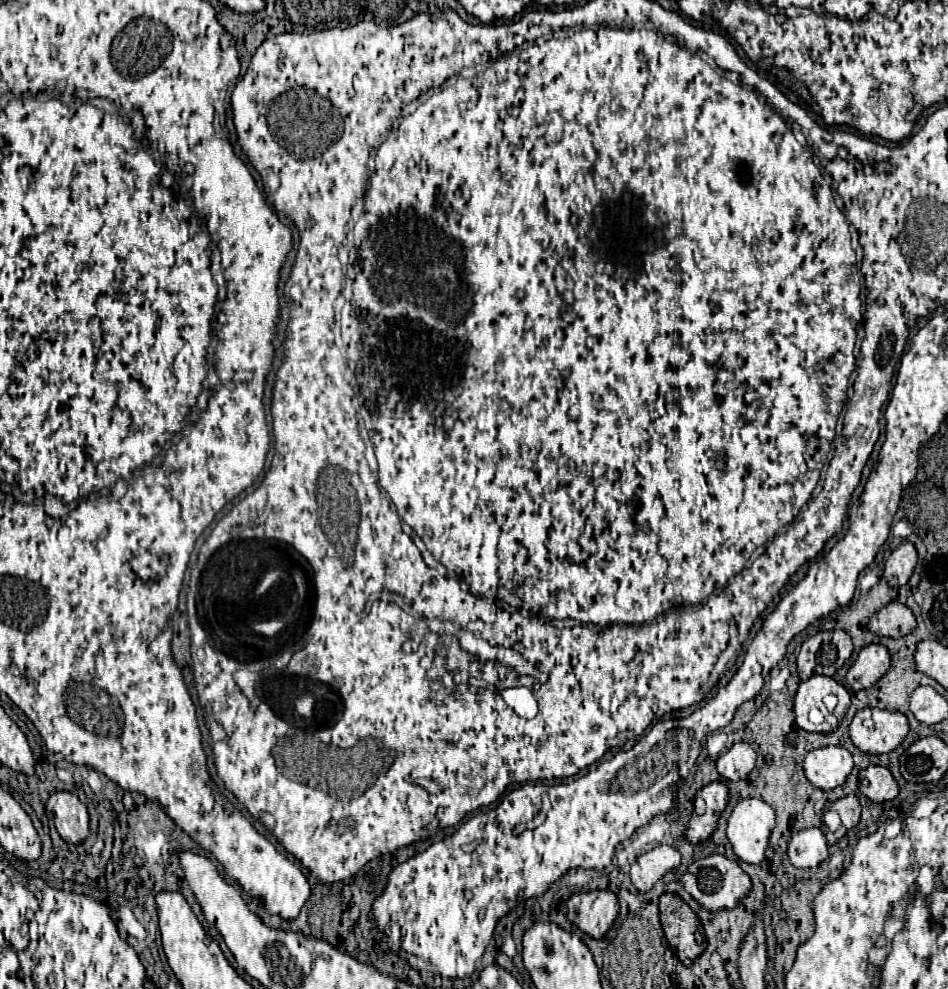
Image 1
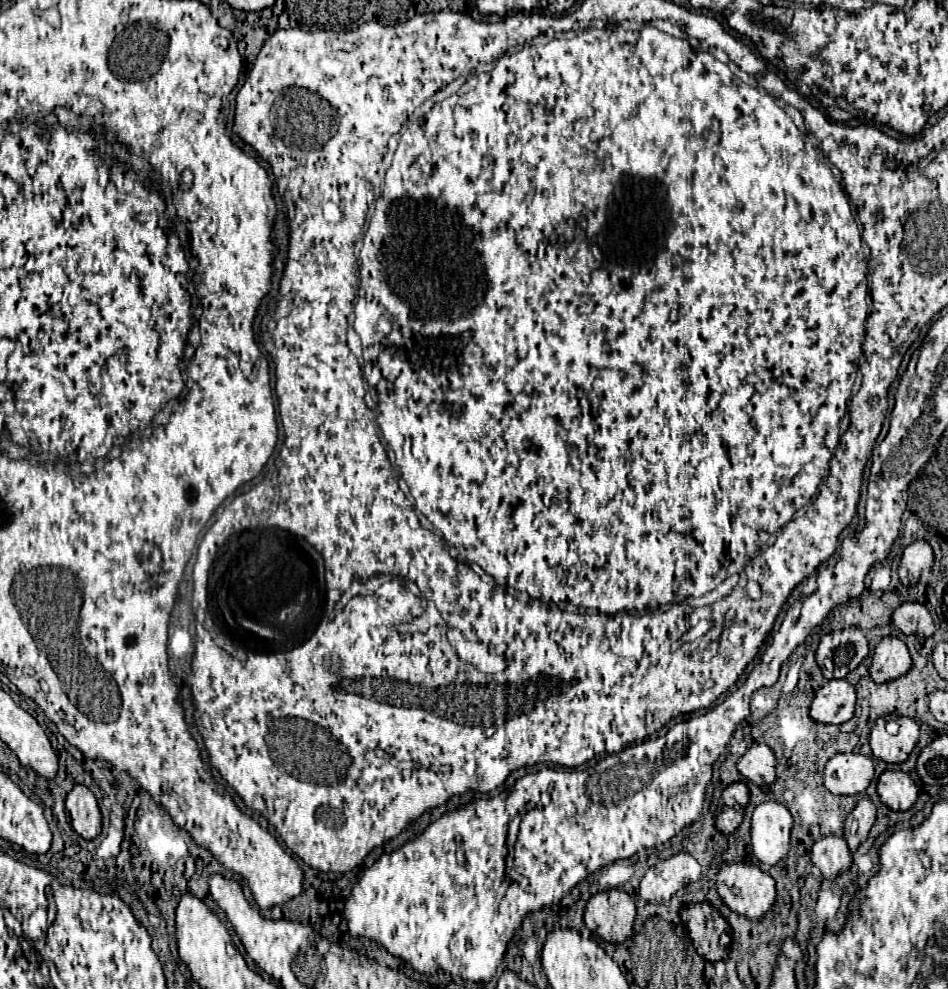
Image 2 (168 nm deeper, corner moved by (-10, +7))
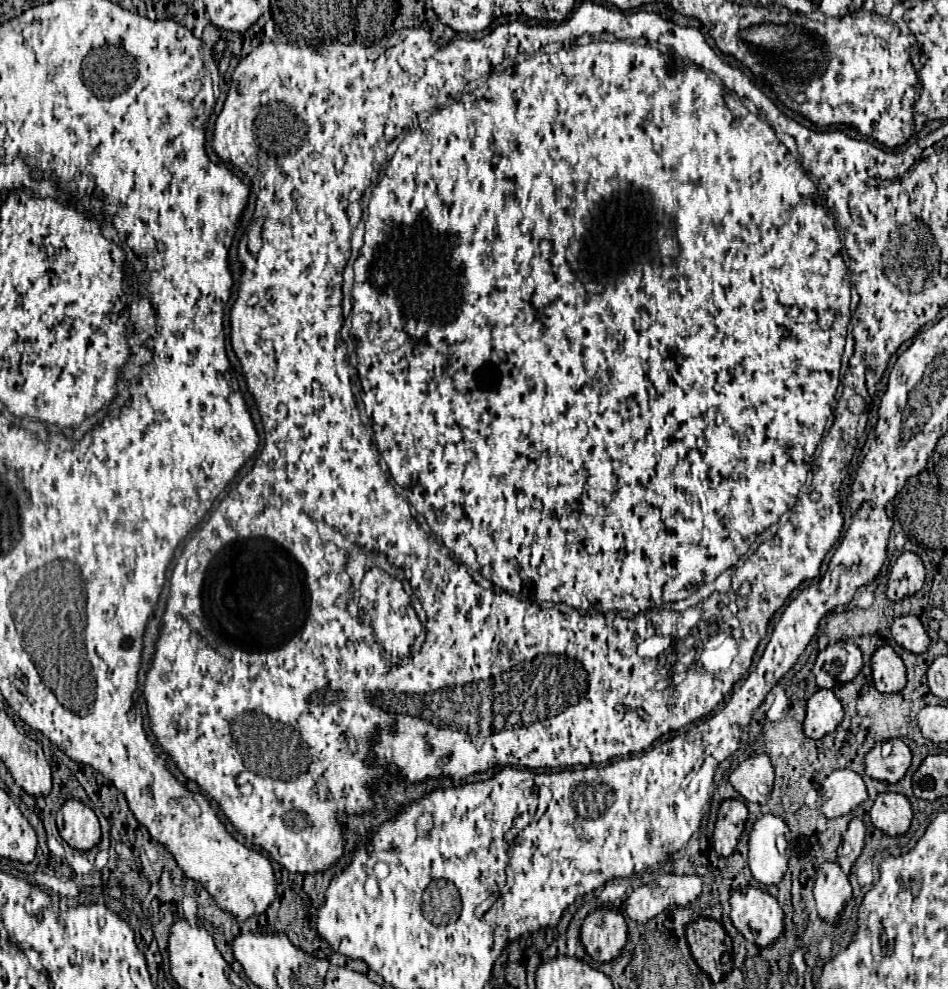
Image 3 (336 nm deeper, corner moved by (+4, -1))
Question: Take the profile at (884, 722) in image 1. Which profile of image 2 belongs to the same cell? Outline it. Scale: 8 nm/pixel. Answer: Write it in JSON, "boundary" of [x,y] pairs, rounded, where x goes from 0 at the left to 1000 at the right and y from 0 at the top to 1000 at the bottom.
{"boundary":[[[938,724],[938,728],[948,730],[950,734],[948,742],[946,744],[936,742],[934,738],[936,726],[927,726],[923,736],[919,738],[919,758],[923,766],[936,772],[950,772],[959,766],[961,758],[967,752],[969,732],[963,726],[953,726],[953,724]]]}

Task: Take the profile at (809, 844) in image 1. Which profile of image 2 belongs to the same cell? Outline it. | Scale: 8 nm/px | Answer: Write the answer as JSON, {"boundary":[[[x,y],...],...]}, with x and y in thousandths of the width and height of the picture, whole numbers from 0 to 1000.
{"boundary":[[[872,845],[860,851],[855,857],[855,870],[872,890],[881,890],[889,882],[893,882],[900,872],[893,851],[885,845]]]}

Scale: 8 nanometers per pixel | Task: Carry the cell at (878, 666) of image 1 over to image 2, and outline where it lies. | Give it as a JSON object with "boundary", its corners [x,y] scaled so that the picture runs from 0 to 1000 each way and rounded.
{"boundary":[[[936,643],[923,655],[923,663],[921,663],[921,671],[917,679],[923,690],[931,692],[948,684],[955,684],[961,677],[961,671],[963,667],[955,649],[944,643]]]}

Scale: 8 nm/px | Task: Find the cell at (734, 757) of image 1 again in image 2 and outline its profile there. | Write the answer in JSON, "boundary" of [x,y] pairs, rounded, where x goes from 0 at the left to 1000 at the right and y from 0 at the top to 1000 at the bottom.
{"boundary":[[[796,752],[790,756],[777,772],[777,779],[794,793],[809,797],[818,791],[818,762],[809,752]]]}

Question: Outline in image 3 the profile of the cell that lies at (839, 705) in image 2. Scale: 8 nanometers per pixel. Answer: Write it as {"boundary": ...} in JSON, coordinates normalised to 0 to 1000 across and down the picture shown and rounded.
{"boundary":[[[862,698],[851,710],[847,738],[853,746],[868,746],[889,728],[889,714],[879,698]]]}

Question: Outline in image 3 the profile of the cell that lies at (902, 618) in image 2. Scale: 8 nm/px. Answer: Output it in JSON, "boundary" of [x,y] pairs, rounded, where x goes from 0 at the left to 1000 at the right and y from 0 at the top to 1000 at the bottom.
{"boundary":[[[948,623],[940,631],[940,643],[942,647],[953,653],[955,657],[963,661],[974,661],[980,653],[980,643],[976,641],[976,635],[972,633],[967,623]]]}

